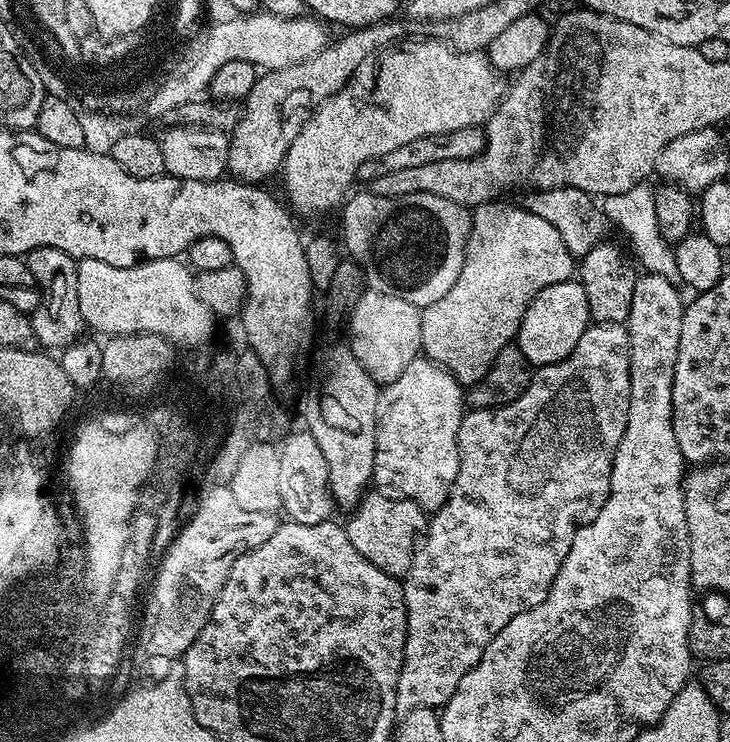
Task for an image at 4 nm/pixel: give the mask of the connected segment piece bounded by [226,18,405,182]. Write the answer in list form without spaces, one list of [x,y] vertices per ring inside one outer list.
[[[389,18],[381,20],[379,24],[345,31],[341,40],[333,39],[327,48],[314,54],[314,58],[306,58],[306,62],[273,68],[257,75],[250,94],[242,101],[238,122],[228,136],[227,171],[241,182],[264,182],[267,176],[279,173],[290,142],[294,142],[300,127],[308,121],[318,105],[327,96],[333,96],[343,84],[347,84],[358,66],[405,35],[398,21]]]

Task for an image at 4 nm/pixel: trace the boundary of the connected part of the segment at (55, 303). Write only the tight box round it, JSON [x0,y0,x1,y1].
[26,246,86,350]

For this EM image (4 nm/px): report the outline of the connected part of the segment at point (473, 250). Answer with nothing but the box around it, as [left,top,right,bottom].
[422,198,574,386]

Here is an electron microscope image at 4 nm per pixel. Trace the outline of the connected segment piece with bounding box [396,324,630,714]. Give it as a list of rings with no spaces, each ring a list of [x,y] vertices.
[[[592,324],[578,340],[575,350],[564,361],[541,367],[533,375],[526,391],[514,403],[507,404],[504,408],[477,408],[465,415],[460,424],[458,478],[444,505],[431,513],[427,529],[416,549],[414,562],[402,580],[408,634],[396,691],[397,713],[405,714],[419,708],[443,709],[454,694],[454,690],[458,690],[458,682],[462,682],[462,678],[466,678],[468,671],[480,661],[486,646],[490,646],[498,630],[510,626],[510,622],[514,622],[518,614],[534,610],[534,606],[538,606],[546,598],[554,578],[558,578],[558,570],[562,570],[562,562],[566,562],[566,554],[570,554],[570,546],[574,542],[576,533],[590,522],[594,522],[594,518],[598,518],[598,510],[602,510],[610,494],[610,474],[614,454],[618,450],[618,442],[622,442],[622,434],[626,434],[626,418],[629,414],[630,338],[627,327],[622,324]]]

